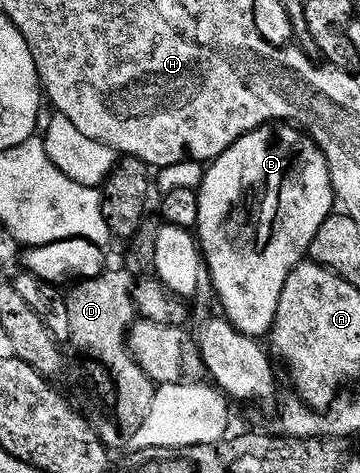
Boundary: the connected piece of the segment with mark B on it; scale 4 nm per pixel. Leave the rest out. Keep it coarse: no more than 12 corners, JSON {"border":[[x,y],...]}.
{"border":[[289,124],[205,167],[196,241],[226,321],[262,336],[336,206]]}

